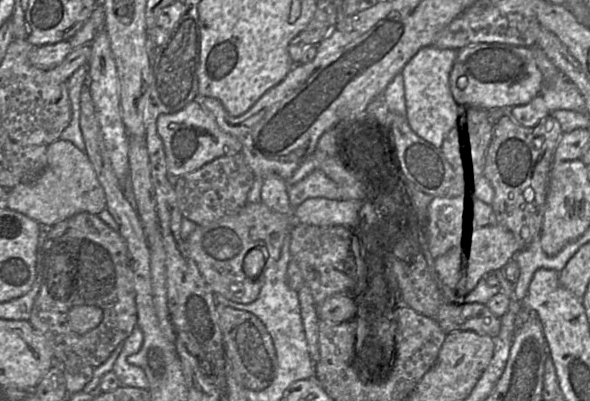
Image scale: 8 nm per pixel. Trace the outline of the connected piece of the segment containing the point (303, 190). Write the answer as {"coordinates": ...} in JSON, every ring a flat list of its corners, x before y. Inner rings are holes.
{"coordinates":[[317,168,297,183,288,185,287,194,293,208,309,198,340,200,337,185]]}

